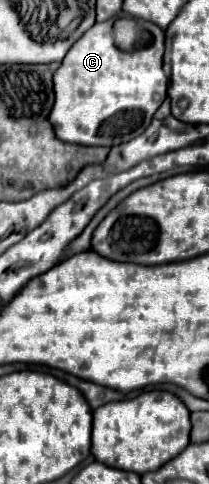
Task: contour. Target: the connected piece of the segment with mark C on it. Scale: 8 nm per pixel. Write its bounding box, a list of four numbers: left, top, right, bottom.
[48,19,168,145]

